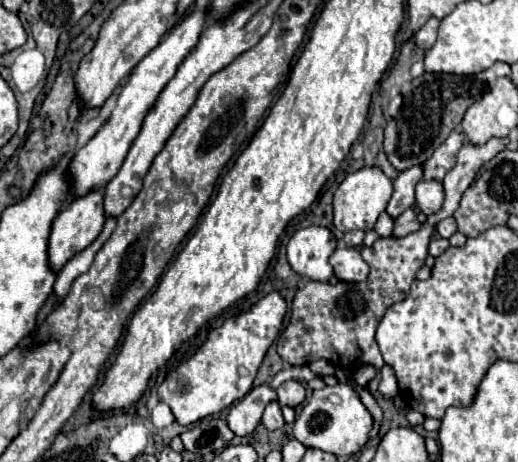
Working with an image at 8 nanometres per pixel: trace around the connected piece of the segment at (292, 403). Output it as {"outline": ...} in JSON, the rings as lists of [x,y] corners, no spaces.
{"outline":[[[286,381],[278,389],[278,403],[288,405],[288,407],[298,407],[304,401],[304,385],[298,381]]]}

